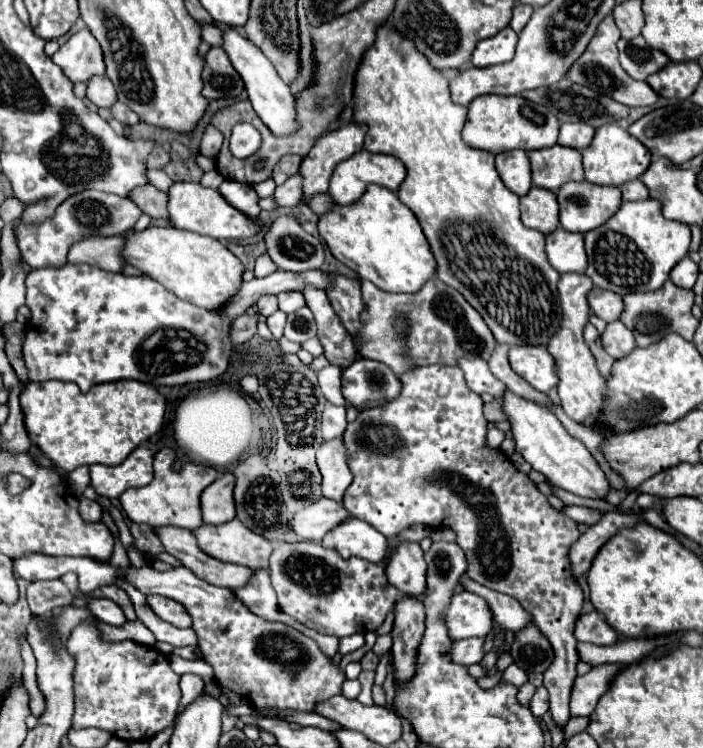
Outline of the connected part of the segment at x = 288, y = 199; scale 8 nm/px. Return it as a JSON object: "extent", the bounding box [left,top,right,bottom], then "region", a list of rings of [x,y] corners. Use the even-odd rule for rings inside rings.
{"extent":[273,174,301,208],"region":[[[295,174],[291,176],[287,182],[283,182],[281,186],[277,186],[273,200],[279,208],[293,208],[299,204],[301,200],[301,176]]]}

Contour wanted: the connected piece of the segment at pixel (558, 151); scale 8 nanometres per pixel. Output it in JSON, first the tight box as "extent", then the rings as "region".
{"extent":[529,146,583,192],"region":[[[551,146],[529,152],[533,184],[557,192],[565,182],[583,180],[581,152],[567,146]]]}

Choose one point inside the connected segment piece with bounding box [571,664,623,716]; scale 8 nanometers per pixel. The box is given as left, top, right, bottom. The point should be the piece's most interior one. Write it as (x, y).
(587, 690)

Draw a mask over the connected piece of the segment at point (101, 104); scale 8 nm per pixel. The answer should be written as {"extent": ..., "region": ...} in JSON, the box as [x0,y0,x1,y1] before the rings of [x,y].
{"extent":[87,78,117,108],"region":[[[91,78],[87,84],[87,98],[97,106],[97,108],[111,108],[117,102],[117,92],[113,82],[105,78]]]}

